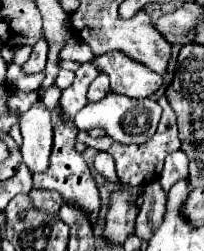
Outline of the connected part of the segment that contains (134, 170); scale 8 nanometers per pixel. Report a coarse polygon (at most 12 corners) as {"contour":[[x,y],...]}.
{"contour":[[157,98],[163,116],[145,144],[81,138],[115,158],[123,186],[149,184],[165,156],[179,148],[173,108]]}

